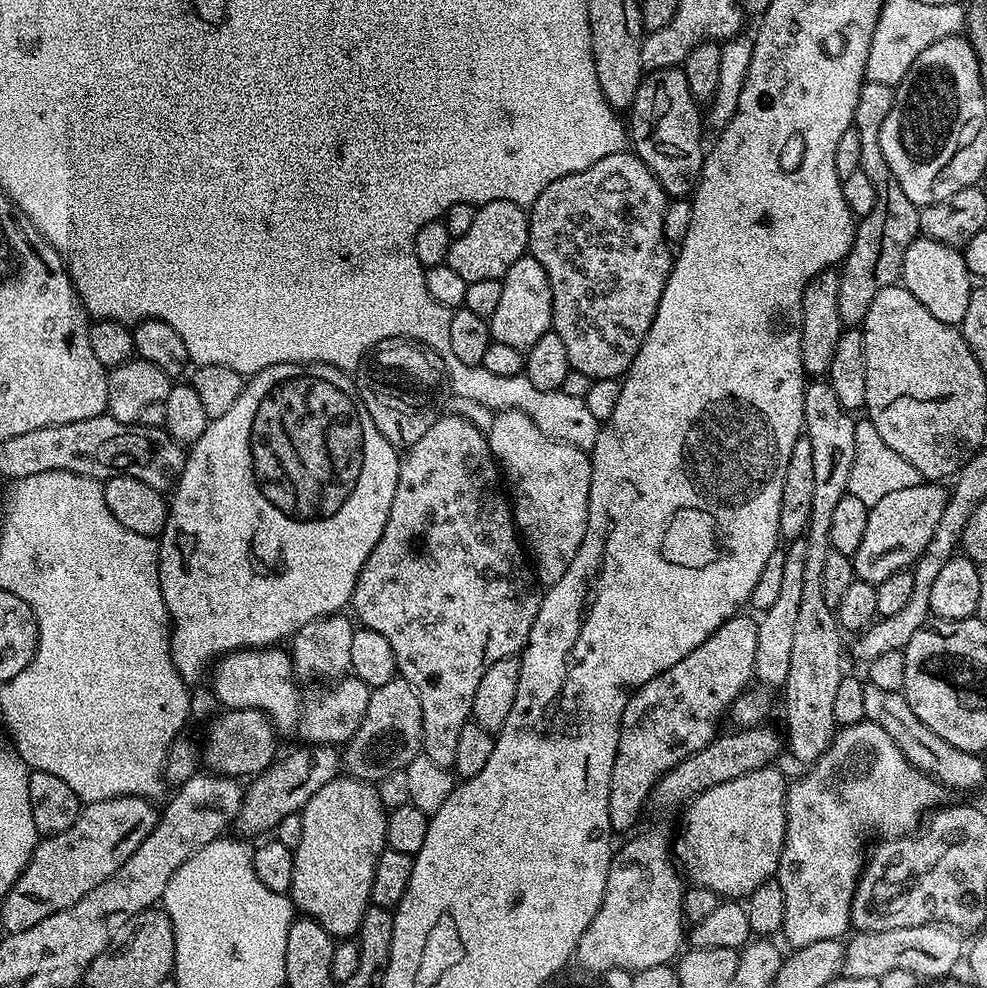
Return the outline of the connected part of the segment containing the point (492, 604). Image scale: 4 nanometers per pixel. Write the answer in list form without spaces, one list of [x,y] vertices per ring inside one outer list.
[[[444,414],[440,419],[436,420],[426,434],[414,442],[411,450],[403,453],[400,461],[400,473],[398,474],[398,486],[394,490],[394,502],[390,506],[390,518],[386,518],[386,530],[382,530],[382,538],[378,538],[378,546],[374,546],[374,550],[370,550],[370,558],[366,558],[366,566],[362,566],[362,570],[358,574],[358,582],[352,591],[352,598],[350,601],[351,611],[356,611],[356,616],[361,621],[359,622],[363,627],[369,628],[382,634],[383,638],[390,644],[390,649],[393,651],[394,658],[396,659],[396,671],[405,680],[416,688],[418,698],[421,699],[422,706],[422,722],[424,723],[424,745],[423,753],[427,755],[435,766],[445,769],[451,769],[452,763],[456,760],[456,755],[460,752],[460,735],[464,732],[464,723],[469,723],[472,715],[472,703],[474,702],[474,690],[478,690],[478,682],[482,678],[482,674],[486,674],[486,670],[490,670],[490,666],[494,666],[494,662],[498,662],[507,656],[516,656],[517,653],[523,649],[525,642],[528,641],[530,630],[534,626],[534,618],[540,609],[540,597],[542,595],[542,585],[536,578],[535,571],[530,563],[529,557],[526,555],[525,545],[522,543],[521,537],[516,531],[516,521],[512,519],[512,506],[509,497],[506,495],[505,489],[502,487],[502,472],[496,463],[496,458],[493,456],[490,446],[488,445],[487,435],[483,431],[480,432],[467,420],[464,416],[449,416]]]

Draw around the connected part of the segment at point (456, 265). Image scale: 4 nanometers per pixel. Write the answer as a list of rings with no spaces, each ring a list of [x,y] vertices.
[[[495,200],[479,205],[475,209],[472,221],[464,228],[461,236],[457,235],[452,241],[448,251],[446,268],[449,268],[460,280],[465,280],[468,284],[484,284],[487,280],[499,282],[503,280],[506,270],[518,262],[528,252],[528,217],[529,213],[509,200]]]

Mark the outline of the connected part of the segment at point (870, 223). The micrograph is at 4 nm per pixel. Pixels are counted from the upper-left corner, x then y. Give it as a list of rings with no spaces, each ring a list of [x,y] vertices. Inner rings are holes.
[[[870,108],[870,120],[862,120],[854,125],[861,147],[859,171],[870,178],[876,197],[874,210],[863,213],[857,223],[852,248],[844,257],[838,272],[838,314],[846,326],[863,325],[866,310],[870,310],[870,302],[878,298],[878,290],[893,287],[901,279],[900,271],[906,250],[910,242],[920,236],[920,208],[910,202],[910,198],[906,198],[902,186],[898,186],[898,178],[894,178],[886,162],[886,154],[882,154],[882,122],[886,122],[886,110],[891,109]]]

